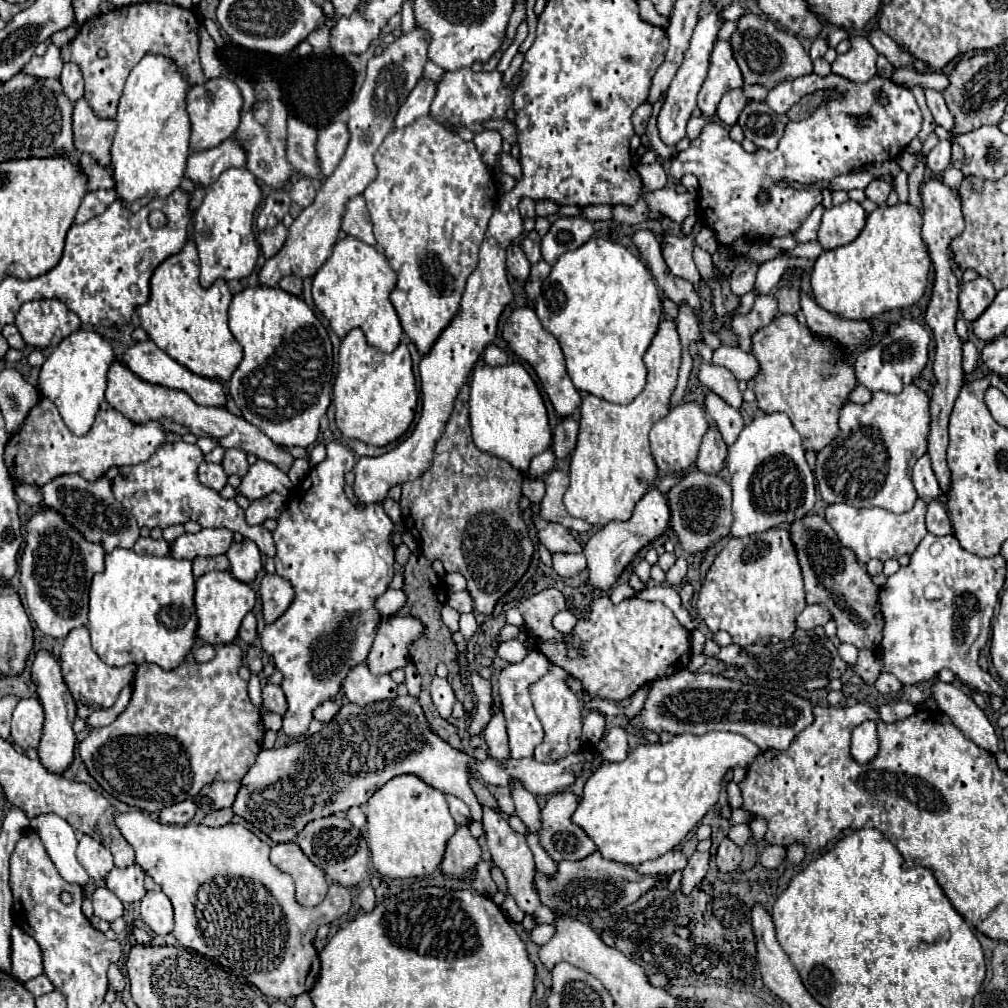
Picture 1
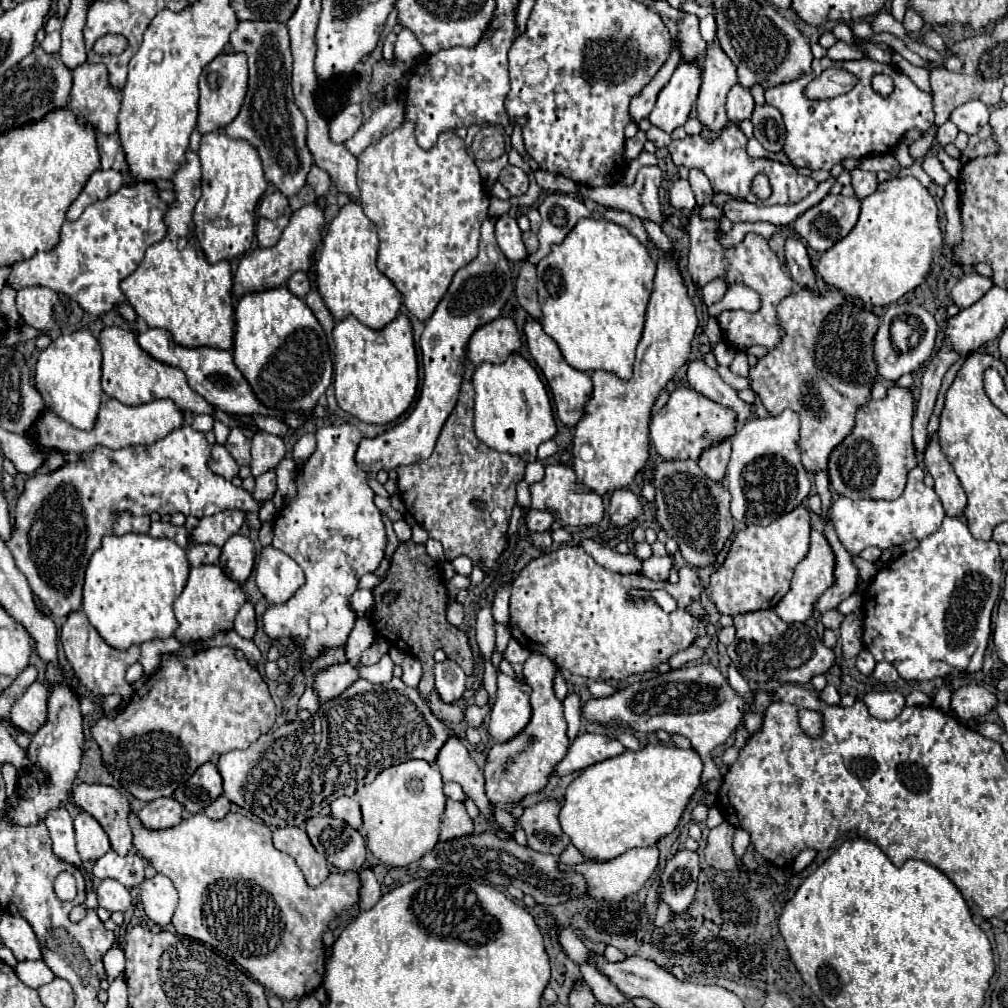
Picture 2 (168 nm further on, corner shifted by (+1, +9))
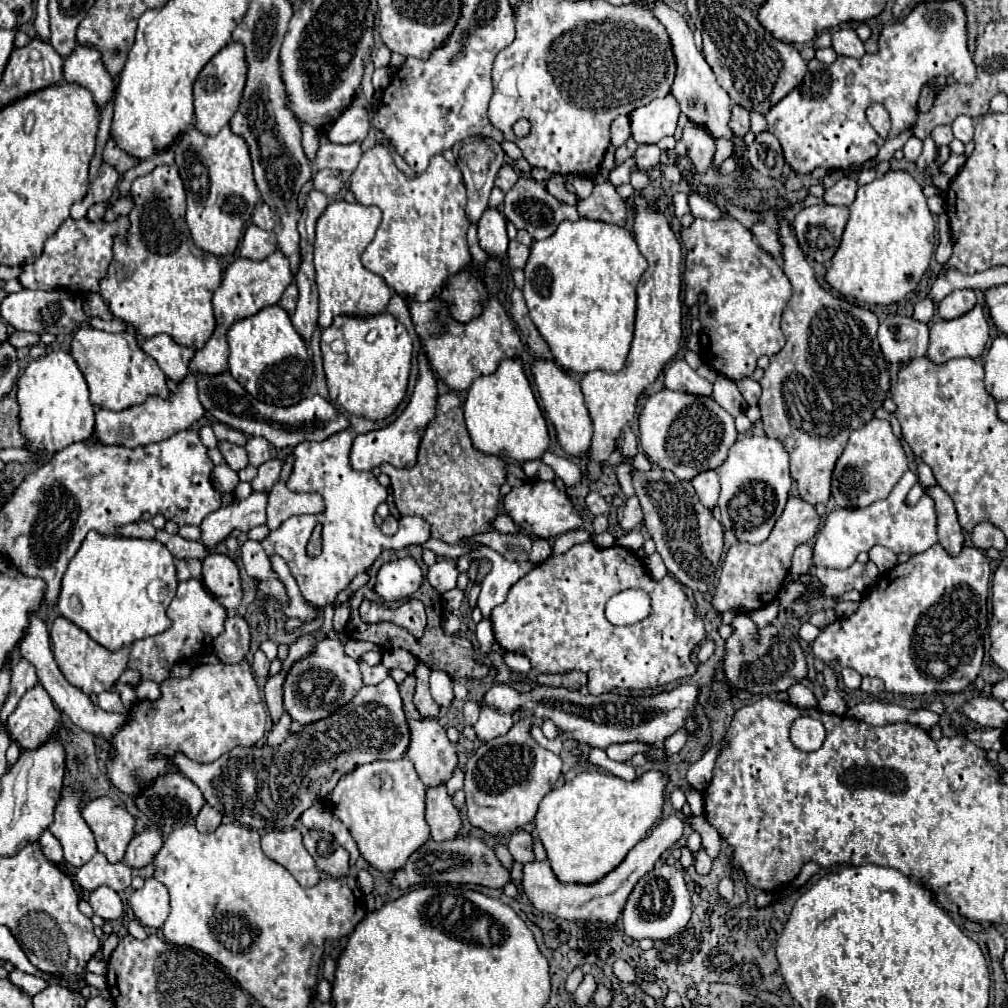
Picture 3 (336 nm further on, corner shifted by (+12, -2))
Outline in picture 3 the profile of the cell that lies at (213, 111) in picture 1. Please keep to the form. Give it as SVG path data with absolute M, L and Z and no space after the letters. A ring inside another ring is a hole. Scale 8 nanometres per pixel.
M229 42L223 50L219 50L199 72L195 80L195 124L201 132L219 132L237 112L237 106L243 96L247 78L247 62L245 62L245 46L241 42Z

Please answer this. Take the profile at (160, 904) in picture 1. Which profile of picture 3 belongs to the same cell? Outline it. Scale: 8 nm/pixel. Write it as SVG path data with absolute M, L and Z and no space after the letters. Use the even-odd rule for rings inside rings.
M147 878L141 890L135 890L129 898L135 918L147 928L161 928L169 916L169 894L165 884L155 878Z

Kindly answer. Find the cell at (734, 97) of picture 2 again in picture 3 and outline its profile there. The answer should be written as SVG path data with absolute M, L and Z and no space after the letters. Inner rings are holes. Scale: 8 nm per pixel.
M735 106L735 108L733 108L733 116L731 116L731 128L733 128L733 132L735 132L739 138L743 138L743 136L749 132L749 128L751 128L749 110L745 110L745 108L741 108L741 106Z

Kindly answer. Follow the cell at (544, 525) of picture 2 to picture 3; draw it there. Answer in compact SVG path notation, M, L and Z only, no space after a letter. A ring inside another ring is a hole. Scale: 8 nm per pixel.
M497 514L497 518L491 522L491 526L493 526L493 530L497 530L501 534L515 534L515 532L519 532L517 524L513 524L513 520L509 520L509 516L505 516L505 514Z

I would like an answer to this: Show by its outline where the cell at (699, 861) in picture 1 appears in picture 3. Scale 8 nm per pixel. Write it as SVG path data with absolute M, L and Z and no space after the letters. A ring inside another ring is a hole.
M669 864L655 866L645 874L627 898L623 908L623 932L633 940L667 940L687 926L691 918L691 896L681 870Z

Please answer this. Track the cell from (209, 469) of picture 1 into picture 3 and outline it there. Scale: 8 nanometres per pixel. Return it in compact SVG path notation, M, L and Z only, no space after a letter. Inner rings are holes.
M227 464L215 466L215 470L213 470L213 486L215 486L215 490L219 490L221 494L233 494L237 484L239 484L239 476L237 476L235 470L231 470Z

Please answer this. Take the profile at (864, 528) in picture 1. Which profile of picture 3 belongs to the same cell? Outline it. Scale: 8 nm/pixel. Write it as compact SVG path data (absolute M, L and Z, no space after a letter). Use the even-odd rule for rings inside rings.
M907 470L897 482L889 498L879 500L867 508L837 508L833 510L823 528L815 536L813 566L825 568L849 568L859 552L869 552L871 546L881 544L895 554L919 554L937 544L937 512L935 502L929 494L923 494L915 506L905 506L905 496L911 486L917 484L917 474Z

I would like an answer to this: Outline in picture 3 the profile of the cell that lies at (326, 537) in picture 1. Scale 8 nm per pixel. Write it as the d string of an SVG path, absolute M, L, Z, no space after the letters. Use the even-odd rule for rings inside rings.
M345 430L337 432L337 436L329 436L329 440L323 440L321 444L305 442L293 448L293 468L287 488L293 492L315 492L323 496L325 510L321 514L291 516L261 542L269 556L279 554L287 562L303 598L315 606L331 604L335 596L355 578L355 574L365 572L383 550L425 544L431 536L431 528L421 516L403 516L397 534L393 536L385 536L379 530L373 516L375 508L387 500L388 491L377 482L373 472L359 472L351 466L351 442L353 436ZM317 522L321 522L322 526L322 552L315 558L309 558L305 546Z

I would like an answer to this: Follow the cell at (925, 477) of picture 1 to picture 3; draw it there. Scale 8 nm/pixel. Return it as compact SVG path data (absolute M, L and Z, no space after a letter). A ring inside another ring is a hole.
M975 306L971 312L955 320L937 320L931 326L931 344L927 356L943 364L951 358L977 358L983 354L989 340L989 320L983 306Z

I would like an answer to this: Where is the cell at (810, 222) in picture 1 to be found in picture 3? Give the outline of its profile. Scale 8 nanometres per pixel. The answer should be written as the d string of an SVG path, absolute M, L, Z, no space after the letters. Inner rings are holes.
M691 194L689 196L689 206L691 206L691 214L695 218L705 218L705 220L717 220L725 214L725 210L717 208L713 202L709 202L707 198L699 196L699 194Z

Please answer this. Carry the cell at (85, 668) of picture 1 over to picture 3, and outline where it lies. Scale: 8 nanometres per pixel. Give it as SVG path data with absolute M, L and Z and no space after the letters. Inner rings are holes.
M59 616L53 626L51 626L51 644L53 644L53 654L55 660L63 672L63 676L77 688L81 688L85 694L95 696L99 692L105 692L113 686L113 682L125 672L127 660L129 660L129 648L121 648L117 652L111 652L97 644L87 632L77 628L73 622L67 618Z

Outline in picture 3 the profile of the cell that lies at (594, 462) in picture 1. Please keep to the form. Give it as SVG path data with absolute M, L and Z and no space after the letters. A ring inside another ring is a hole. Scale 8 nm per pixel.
M633 196L633 234L641 254L649 266L637 284L637 320L631 350L625 368L611 374L605 370L587 372L581 378L585 406L593 420L593 444L589 450L589 478L601 478L603 462L609 458L613 446L621 438L621 430L635 416L635 402L639 394L659 376L663 366L677 354L681 342L681 244L661 210L645 196Z

